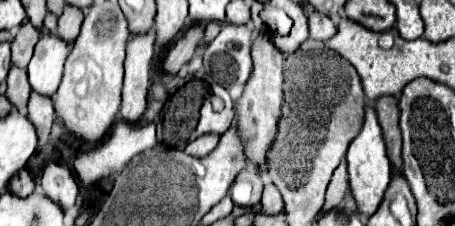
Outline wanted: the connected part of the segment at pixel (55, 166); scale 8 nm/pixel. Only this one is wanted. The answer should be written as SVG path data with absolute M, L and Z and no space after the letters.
M48 161L44 165L40 183L44 187L44 193L50 199L58 201L64 209L70 209L76 203L80 185L78 185L76 175L72 173L72 169L68 165L58 163L58 161Z

